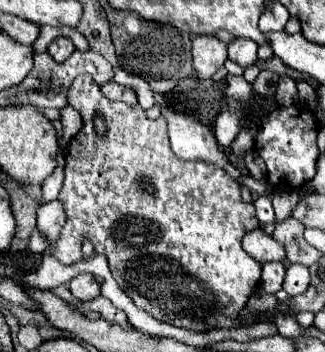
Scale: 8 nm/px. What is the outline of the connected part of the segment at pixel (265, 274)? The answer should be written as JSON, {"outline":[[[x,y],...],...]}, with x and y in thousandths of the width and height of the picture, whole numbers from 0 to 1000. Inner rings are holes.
{"outline":[[[818,744],[806,750],[806,801],[800,818],[825,835],[849,835],[868,818],[868,795],[874,795],[874,750],[868,744]]]}

